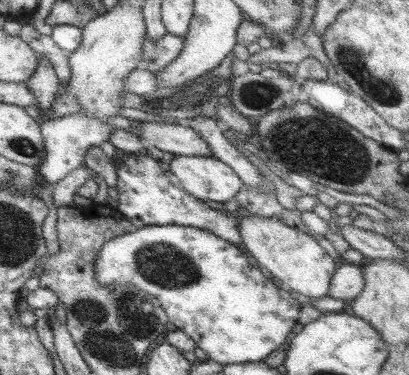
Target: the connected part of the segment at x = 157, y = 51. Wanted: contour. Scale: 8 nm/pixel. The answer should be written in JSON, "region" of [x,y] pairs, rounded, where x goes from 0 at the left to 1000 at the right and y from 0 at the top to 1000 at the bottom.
{"region":[[[406,88],[381,109],[357,99],[347,115],[352,165],[345,179],[374,195],[396,192],[445,139],[447,117],[450,101],[425,91]]]}

